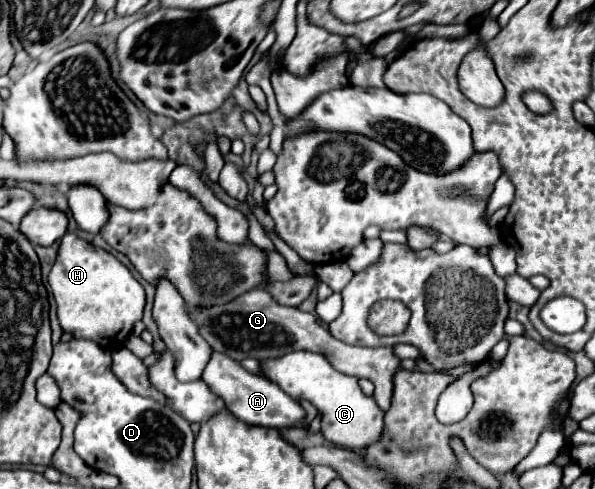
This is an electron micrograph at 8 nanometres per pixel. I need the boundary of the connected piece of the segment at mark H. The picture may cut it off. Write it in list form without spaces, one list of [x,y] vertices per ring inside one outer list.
[[[68,232],[60,242],[58,258],[56,258],[56,262],[50,270],[48,282],[52,286],[52,294],[54,294],[54,300],[56,300],[56,306],[58,306],[60,326],[64,328],[64,332],[72,332],[74,338],[90,338],[90,340],[94,340],[94,342],[102,344],[104,348],[110,348],[110,350],[120,348],[124,344],[124,340],[130,336],[134,322],[142,318],[142,310],[144,310],[144,288],[142,288],[142,284],[110,252],[88,244],[86,240],[78,238],[72,232]]]

